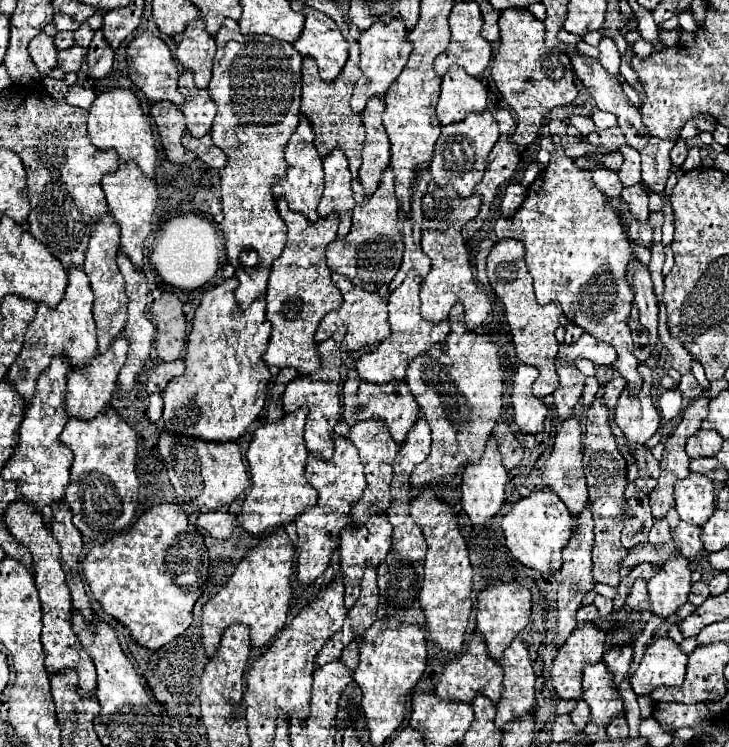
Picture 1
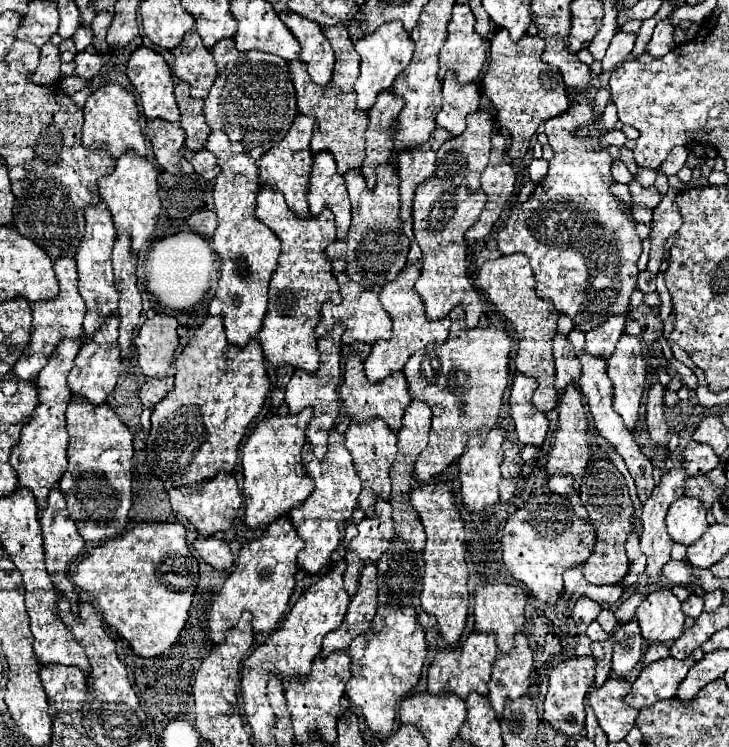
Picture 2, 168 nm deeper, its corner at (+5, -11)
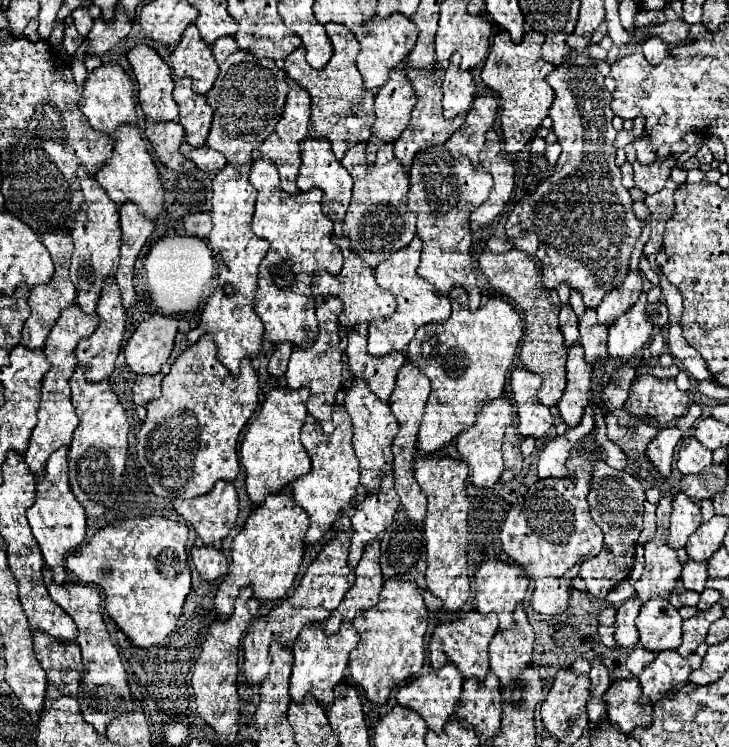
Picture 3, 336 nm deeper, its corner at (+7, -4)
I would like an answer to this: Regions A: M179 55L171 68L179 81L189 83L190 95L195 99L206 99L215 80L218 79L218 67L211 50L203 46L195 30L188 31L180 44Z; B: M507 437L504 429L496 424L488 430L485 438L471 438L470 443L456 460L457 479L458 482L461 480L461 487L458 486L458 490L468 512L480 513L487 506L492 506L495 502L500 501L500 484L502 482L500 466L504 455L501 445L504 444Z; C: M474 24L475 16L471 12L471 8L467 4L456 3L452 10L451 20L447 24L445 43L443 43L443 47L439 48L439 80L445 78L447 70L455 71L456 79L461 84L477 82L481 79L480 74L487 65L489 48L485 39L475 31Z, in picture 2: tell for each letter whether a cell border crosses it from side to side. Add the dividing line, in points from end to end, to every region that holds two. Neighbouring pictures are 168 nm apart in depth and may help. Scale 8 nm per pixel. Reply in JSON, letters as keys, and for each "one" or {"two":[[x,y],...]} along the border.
{"A":"one","B":"one","C":"one"}

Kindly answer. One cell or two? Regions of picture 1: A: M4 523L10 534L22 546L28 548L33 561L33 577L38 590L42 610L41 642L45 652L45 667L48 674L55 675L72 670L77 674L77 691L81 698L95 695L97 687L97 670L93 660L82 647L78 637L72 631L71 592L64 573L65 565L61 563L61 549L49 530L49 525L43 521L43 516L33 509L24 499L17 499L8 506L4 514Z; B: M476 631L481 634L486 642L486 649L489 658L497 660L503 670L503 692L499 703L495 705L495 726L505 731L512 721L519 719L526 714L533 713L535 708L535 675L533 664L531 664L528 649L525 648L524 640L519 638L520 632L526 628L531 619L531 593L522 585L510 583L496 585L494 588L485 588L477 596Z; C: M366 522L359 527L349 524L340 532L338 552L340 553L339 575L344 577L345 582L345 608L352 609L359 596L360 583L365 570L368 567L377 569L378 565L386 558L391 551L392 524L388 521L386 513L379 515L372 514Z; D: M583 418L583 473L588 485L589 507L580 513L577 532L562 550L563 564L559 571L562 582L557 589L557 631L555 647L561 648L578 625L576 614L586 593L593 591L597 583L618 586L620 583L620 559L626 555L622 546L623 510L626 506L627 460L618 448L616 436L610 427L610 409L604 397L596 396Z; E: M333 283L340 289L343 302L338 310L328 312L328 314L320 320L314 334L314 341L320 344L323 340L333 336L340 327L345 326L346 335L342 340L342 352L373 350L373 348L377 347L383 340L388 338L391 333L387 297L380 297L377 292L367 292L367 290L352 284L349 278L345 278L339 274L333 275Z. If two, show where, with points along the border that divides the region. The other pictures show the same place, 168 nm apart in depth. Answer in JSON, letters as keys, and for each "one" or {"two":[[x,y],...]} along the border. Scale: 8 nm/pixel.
{"A":"one","B":{"two":[[518,637],[509,644],[497,660]]},"C":"one","D":{"two":[[589,507],[593,519],[594,535],[590,550],[592,563],[590,572],[597,582]]},"E":"one"}

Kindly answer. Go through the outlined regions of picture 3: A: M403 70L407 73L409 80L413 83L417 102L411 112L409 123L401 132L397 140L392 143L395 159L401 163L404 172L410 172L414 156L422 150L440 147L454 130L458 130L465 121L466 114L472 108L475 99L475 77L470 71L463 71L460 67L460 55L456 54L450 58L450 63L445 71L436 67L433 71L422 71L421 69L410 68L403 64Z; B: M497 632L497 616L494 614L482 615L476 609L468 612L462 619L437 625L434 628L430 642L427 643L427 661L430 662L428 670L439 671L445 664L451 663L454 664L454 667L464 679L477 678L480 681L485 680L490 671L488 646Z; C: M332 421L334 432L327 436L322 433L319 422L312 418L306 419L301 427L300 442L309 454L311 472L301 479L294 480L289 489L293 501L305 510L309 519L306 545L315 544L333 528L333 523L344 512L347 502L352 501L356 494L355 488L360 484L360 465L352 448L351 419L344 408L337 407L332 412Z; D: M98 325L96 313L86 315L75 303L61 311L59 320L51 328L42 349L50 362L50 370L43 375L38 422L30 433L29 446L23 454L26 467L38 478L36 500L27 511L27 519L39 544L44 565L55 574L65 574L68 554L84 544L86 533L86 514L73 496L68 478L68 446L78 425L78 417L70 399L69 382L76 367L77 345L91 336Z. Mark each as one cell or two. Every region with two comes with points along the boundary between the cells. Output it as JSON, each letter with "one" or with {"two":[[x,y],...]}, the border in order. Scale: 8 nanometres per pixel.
{"A":{"two":[[443,71],[441,77],[442,115],[445,118],[465,115]]},"B":"one","C":"one","D":{"two":[[67,447],[59,447],[46,460],[44,476],[38,479]]}}

